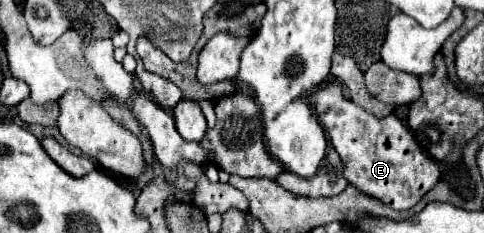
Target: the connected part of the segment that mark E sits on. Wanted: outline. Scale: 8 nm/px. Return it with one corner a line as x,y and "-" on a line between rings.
332,83
320,87
316,93
320,93
320,121
342,159
342,173
358,191
396,211
404,211
412,209
440,181
438,163
420,151
412,133
396,115
378,119
346,99
340,87

